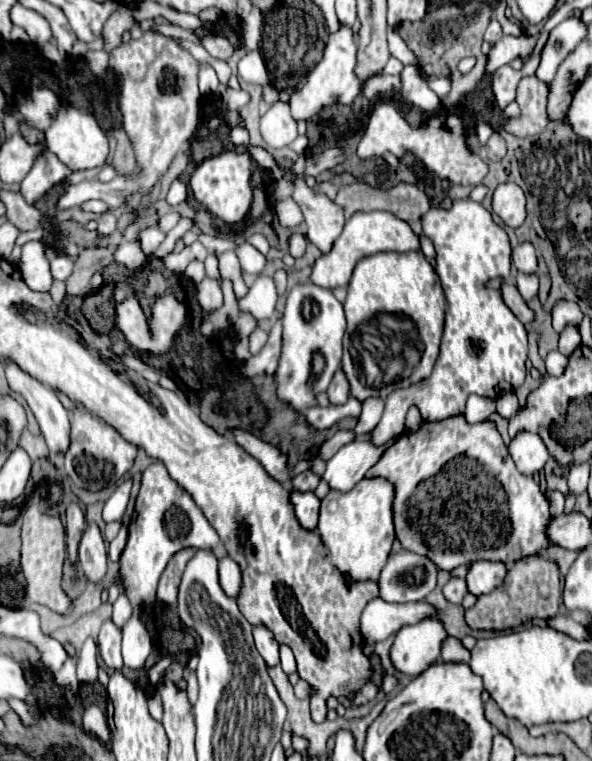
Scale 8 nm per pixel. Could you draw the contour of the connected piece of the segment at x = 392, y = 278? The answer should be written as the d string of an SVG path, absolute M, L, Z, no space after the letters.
M378 252L362 258L344 300L350 344L342 356L342 370L350 382L350 396L360 402L370 396L386 398L396 388L426 380L440 352L444 310L440 280L422 252Z

